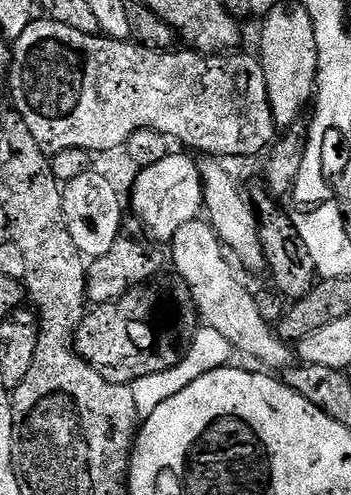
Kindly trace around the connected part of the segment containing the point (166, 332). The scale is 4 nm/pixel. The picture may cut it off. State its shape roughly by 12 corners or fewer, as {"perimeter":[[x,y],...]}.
{"perimeter":[[164,274],[95,305],[74,347],[106,382],[178,366],[198,313]]}

